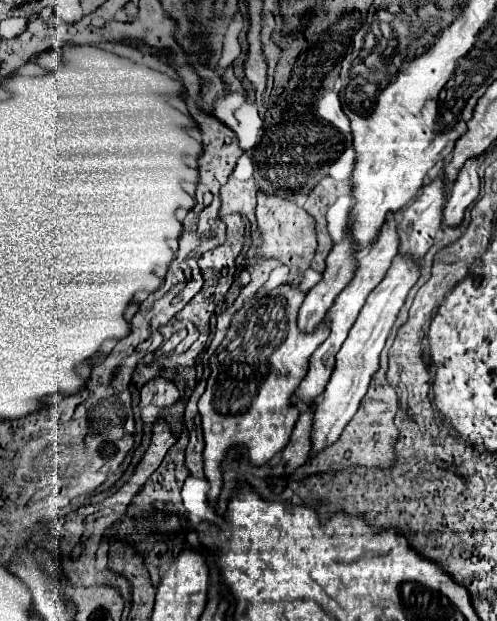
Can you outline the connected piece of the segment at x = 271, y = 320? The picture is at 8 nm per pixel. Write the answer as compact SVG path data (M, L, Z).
M281 285L249 299L231 321L231 327L215 355L209 359L211 375L199 399L203 421L203 471L209 483L207 501L217 503L223 487L221 463L233 449L245 447L251 465L269 463L287 445L299 419L299 409L289 405L289 397L309 369L309 357L329 335L329 327L319 325L315 333L303 335L297 329L297 311L305 293Z

